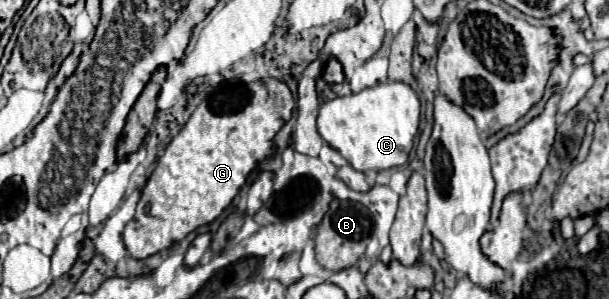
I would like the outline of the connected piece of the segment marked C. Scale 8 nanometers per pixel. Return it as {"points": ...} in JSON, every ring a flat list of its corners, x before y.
{"points":[[380,83,376,87,336,97,322,103,318,113,318,133,334,147,356,171,382,171,400,167,408,161,420,125,420,101,406,83]]}

